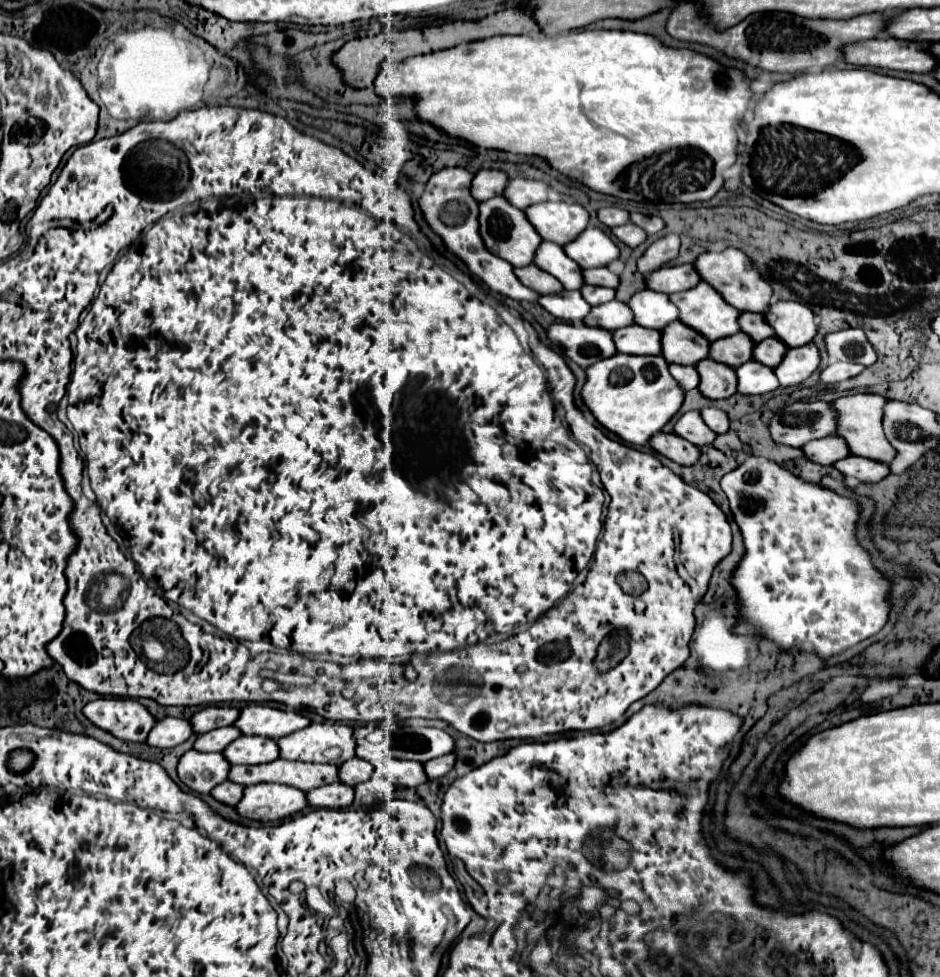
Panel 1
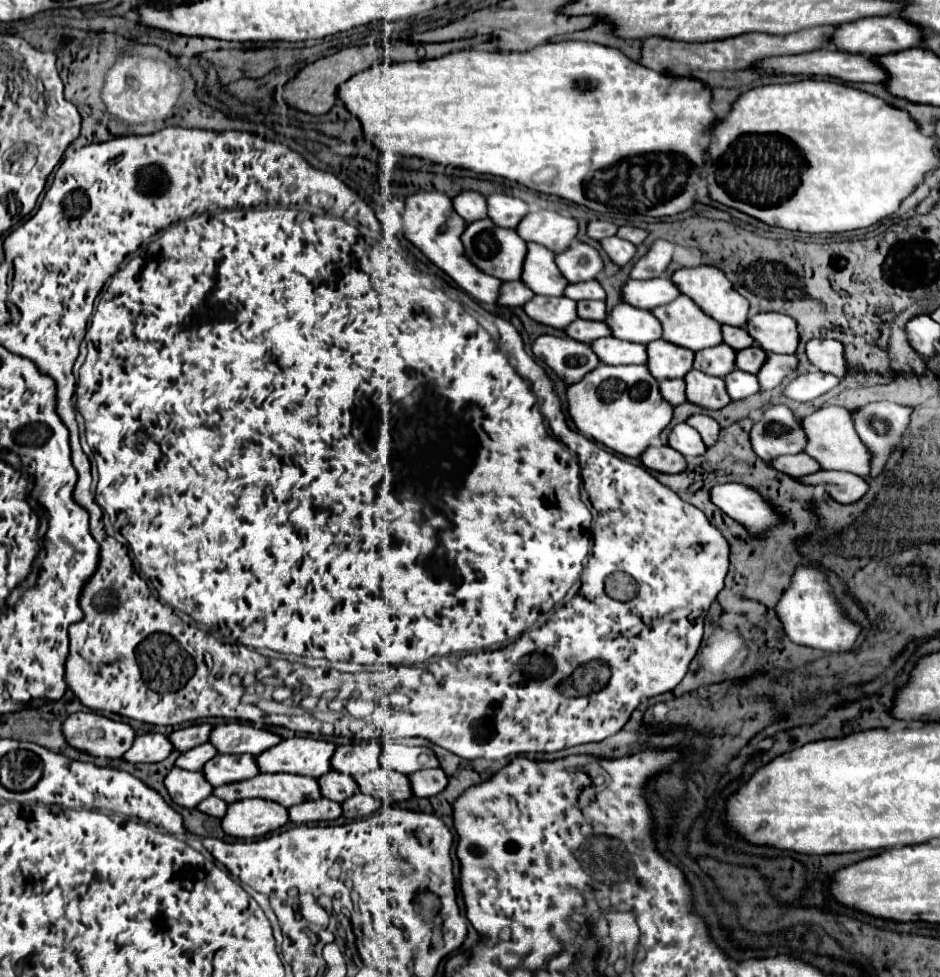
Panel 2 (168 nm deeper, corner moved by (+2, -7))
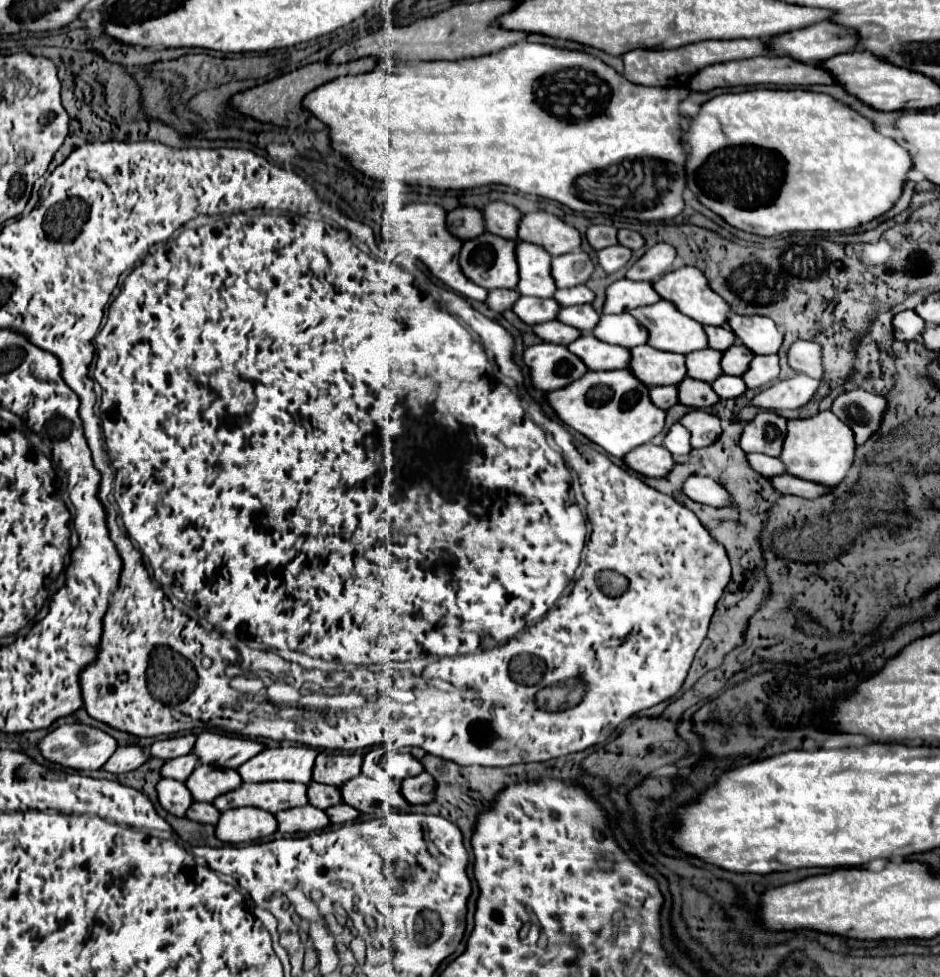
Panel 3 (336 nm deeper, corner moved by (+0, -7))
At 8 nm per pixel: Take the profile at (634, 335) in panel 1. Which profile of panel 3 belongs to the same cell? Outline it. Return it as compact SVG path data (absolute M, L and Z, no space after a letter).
M581 334L581 338L573 340L567 350L571 350L589 370L619 370L627 368L629 350L605 344L597 340L593 334Z

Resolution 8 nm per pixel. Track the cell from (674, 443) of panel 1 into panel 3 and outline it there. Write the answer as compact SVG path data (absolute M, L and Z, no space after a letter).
M643 444L635 450L631 450L629 454L623 456L623 462L649 478L663 478L671 472L673 466L673 456L663 450L663 446L653 446L653 444Z

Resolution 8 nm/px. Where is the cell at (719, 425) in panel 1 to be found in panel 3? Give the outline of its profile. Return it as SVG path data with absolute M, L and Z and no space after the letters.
M691 410L679 420L691 434L691 446L693 448L705 448L711 446L721 434L721 420L705 410Z

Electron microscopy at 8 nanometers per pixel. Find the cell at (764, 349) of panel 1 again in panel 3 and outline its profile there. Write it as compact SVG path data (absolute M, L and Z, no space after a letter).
M737 342L727 350L723 350L721 370L723 374L729 374L729 376L743 376L743 370L747 370L751 358L753 358L751 350L747 350L743 344Z

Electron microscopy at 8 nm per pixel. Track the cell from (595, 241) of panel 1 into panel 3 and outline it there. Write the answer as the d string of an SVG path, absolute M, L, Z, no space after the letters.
M583 250L555 256L551 262L551 276L557 288L571 288L585 284L593 274L593 262Z

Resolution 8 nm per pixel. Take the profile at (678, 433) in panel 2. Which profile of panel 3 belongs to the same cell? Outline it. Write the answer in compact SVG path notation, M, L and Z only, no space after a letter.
M677 422L669 428L665 440L663 440L663 446L673 454L673 456L681 456L681 454L687 454L691 452L691 444L689 444L689 434L687 430Z

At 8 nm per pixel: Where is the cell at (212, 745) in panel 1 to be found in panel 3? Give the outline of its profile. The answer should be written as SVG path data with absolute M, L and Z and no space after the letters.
M187 754L187 756L179 756L175 760L167 760L161 768L161 778L173 778L173 780L187 780L191 770L197 766L197 758L195 754Z

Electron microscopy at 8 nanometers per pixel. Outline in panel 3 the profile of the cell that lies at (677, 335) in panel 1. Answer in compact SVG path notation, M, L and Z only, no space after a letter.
M647 344L635 346L631 350L629 372L639 378L639 382L643 382L647 388L679 384L687 374L683 358L685 356L681 354L661 352Z

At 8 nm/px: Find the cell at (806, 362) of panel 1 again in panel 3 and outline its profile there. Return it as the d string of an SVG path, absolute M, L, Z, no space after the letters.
M773 354L773 356L755 356L741 378L747 388L763 388L769 382L773 382L777 374L779 374L779 358Z

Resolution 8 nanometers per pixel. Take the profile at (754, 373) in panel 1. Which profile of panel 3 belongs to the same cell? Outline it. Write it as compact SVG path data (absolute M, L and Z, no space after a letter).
M721 374L713 384L711 384L711 388L715 390L715 394L719 396L719 398L737 398L737 396L741 396L743 392L745 392L745 386L743 386L743 380L739 378L739 376L725 376L725 374Z

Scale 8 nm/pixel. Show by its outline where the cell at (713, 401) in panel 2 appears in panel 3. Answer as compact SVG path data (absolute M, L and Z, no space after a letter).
M685 378L683 382L677 384L677 396L679 396L679 404L691 408L707 408L719 400L719 396L711 390L707 382L699 382L693 378Z

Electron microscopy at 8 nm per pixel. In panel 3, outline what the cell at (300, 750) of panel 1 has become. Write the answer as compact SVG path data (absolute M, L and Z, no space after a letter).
M279 746L265 748L255 758L237 768L243 782L311 782L311 766L317 758L317 750L307 746Z

